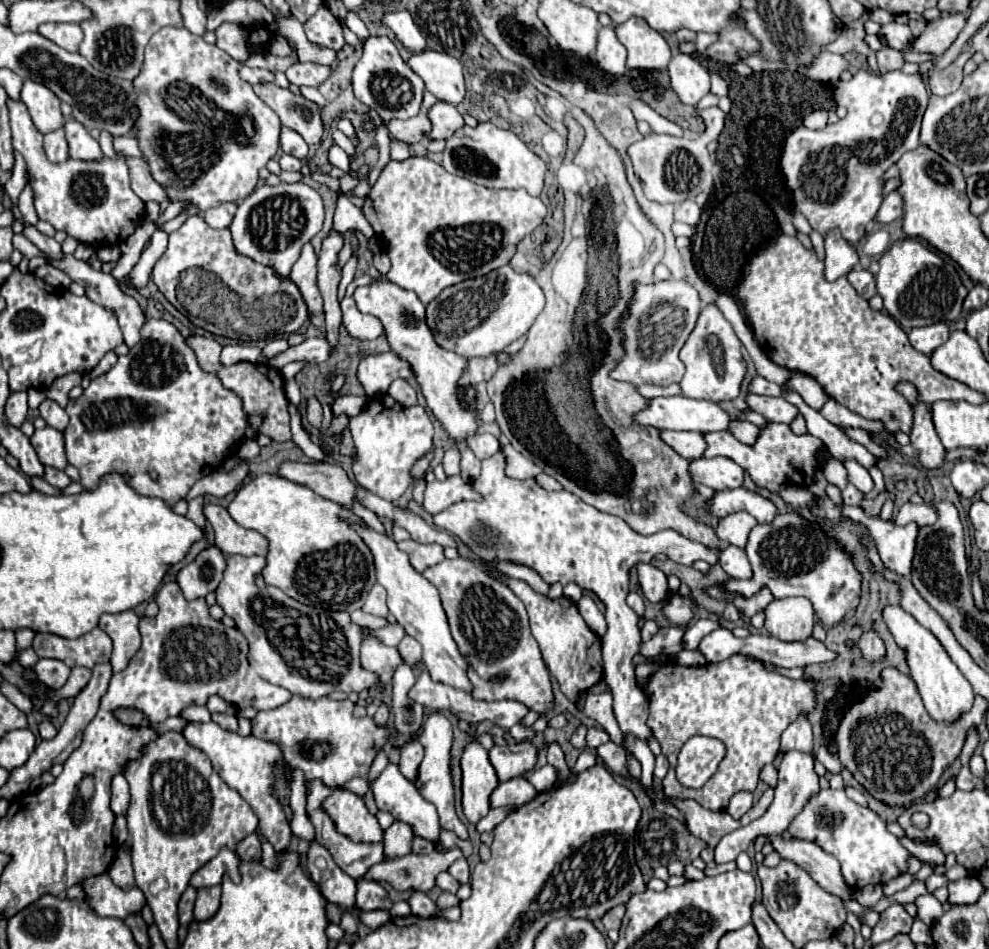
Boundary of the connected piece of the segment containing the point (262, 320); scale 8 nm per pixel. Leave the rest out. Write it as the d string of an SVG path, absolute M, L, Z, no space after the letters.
M189 217L175 233L169 233L167 251L155 263L151 279L167 301L187 315L193 325L235 341L259 341L269 337L273 339L283 333L297 333L309 319L307 303L303 301L299 287L289 277L281 277L271 267L265 267L245 255L237 255L229 229L213 229L203 217Z

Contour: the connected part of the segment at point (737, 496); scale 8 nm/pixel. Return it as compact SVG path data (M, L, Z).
M747 487L717 491L713 495L713 499L711 499L711 513L713 515L725 517L735 511L747 511L759 523L771 523L773 517L777 515L777 507L771 499L763 497L757 491L751 491Z

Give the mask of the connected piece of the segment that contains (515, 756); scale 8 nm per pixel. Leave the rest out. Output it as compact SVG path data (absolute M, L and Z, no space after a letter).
M531 743L495 745L489 751L489 759L497 771L499 781L509 781L513 777L523 777L533 769L537 761L537 749Z

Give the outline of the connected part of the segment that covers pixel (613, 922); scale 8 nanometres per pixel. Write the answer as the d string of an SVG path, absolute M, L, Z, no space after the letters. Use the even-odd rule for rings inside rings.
M623 905L613 907L613 909L603 917L603 925L605 925L607 929L619 929L619 927L621 927L621 921L623 921L623 913L625 913L625 907L623 907Z

